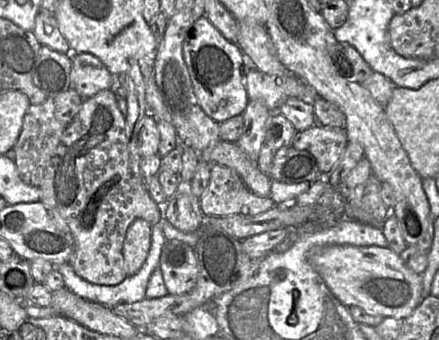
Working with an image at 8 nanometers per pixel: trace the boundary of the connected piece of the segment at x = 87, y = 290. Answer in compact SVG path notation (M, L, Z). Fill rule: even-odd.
M159 221L152 227L150 251L141 269L135 275L128 275L124 281L115 286L90 283L77 275L67 262L54 268L62 274L65 288L86 300L103 304L109 308L135 303L145 298L149 278L160 266L160 257L166 241Z

